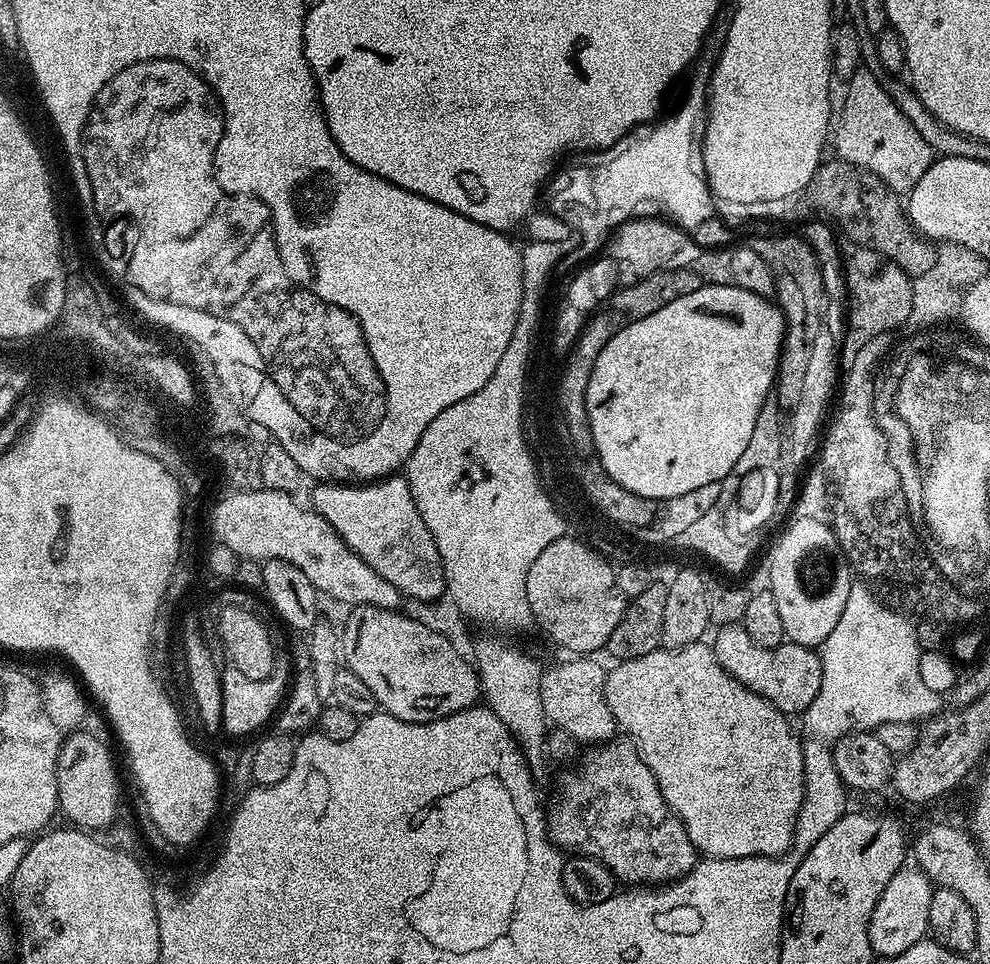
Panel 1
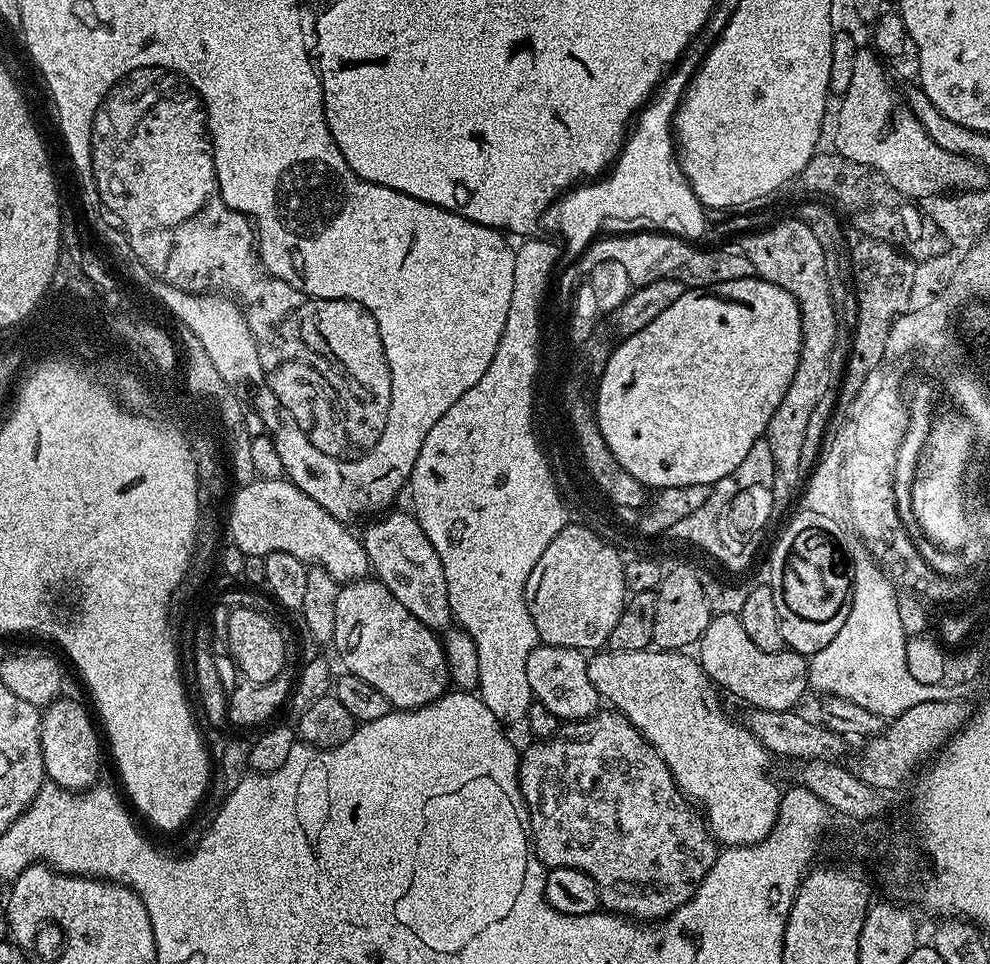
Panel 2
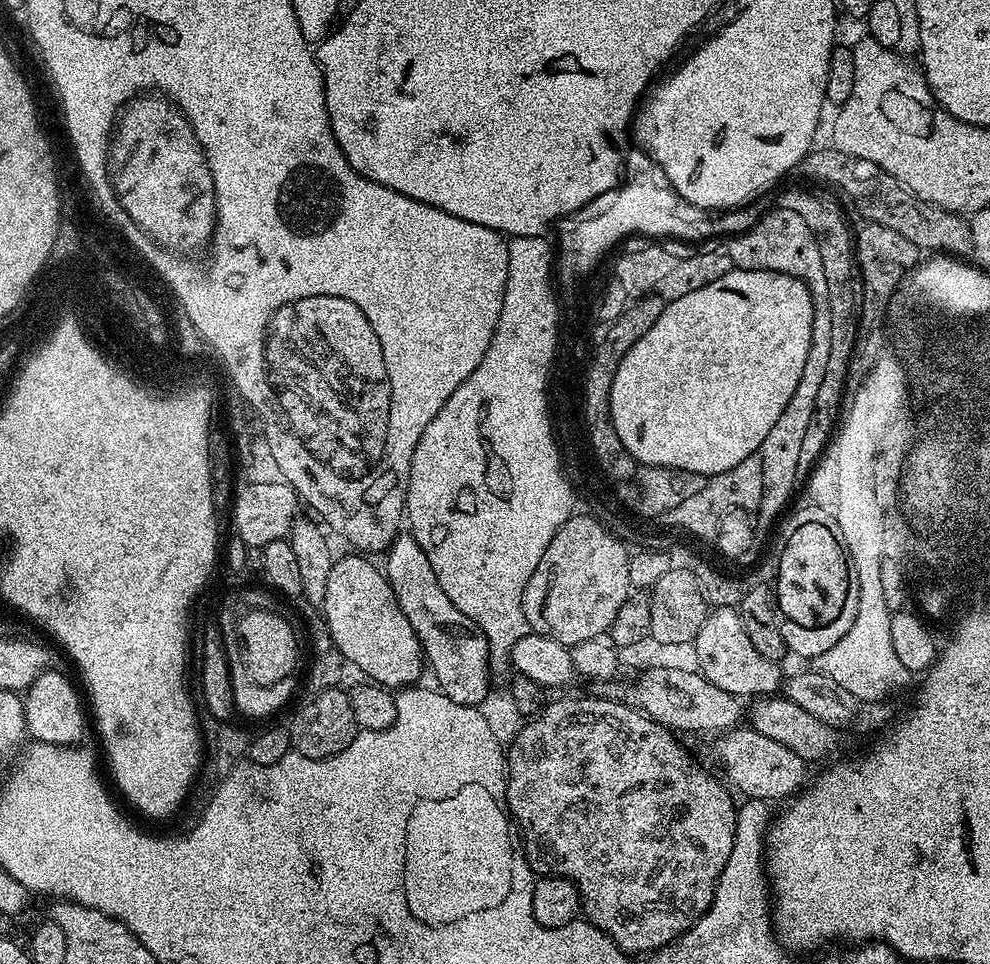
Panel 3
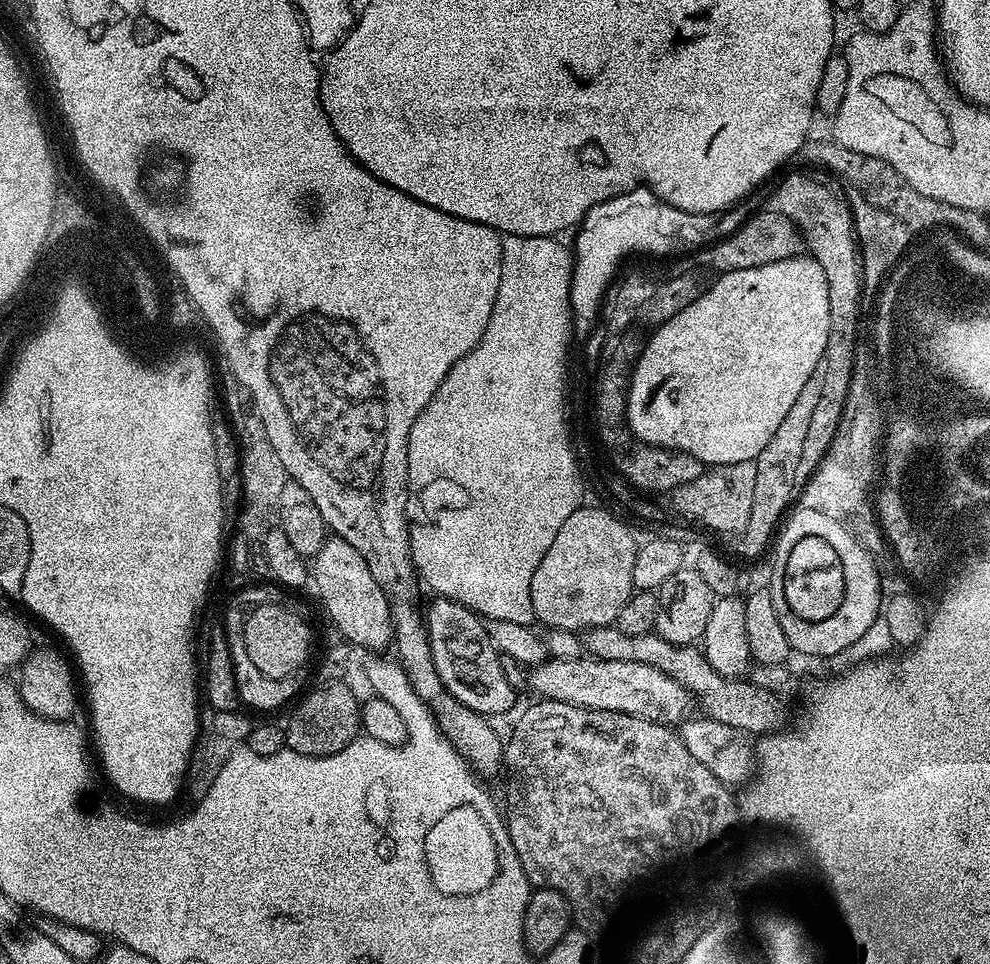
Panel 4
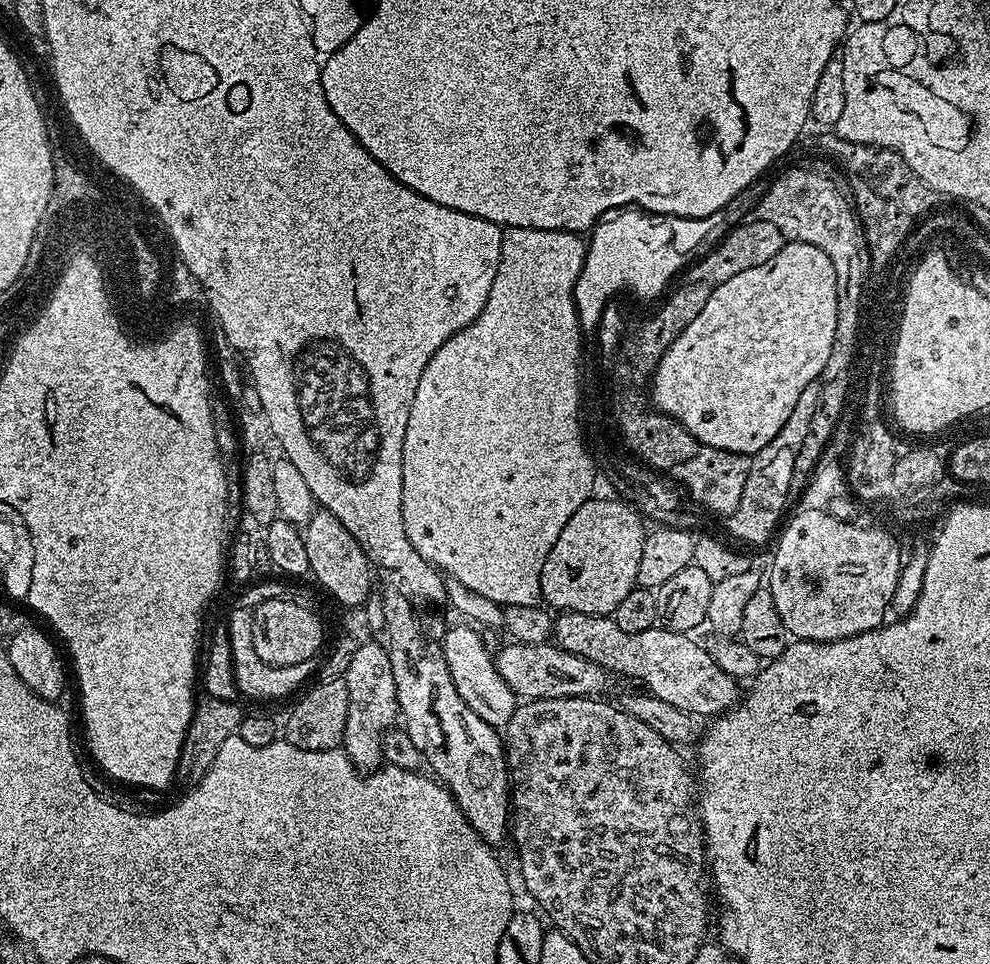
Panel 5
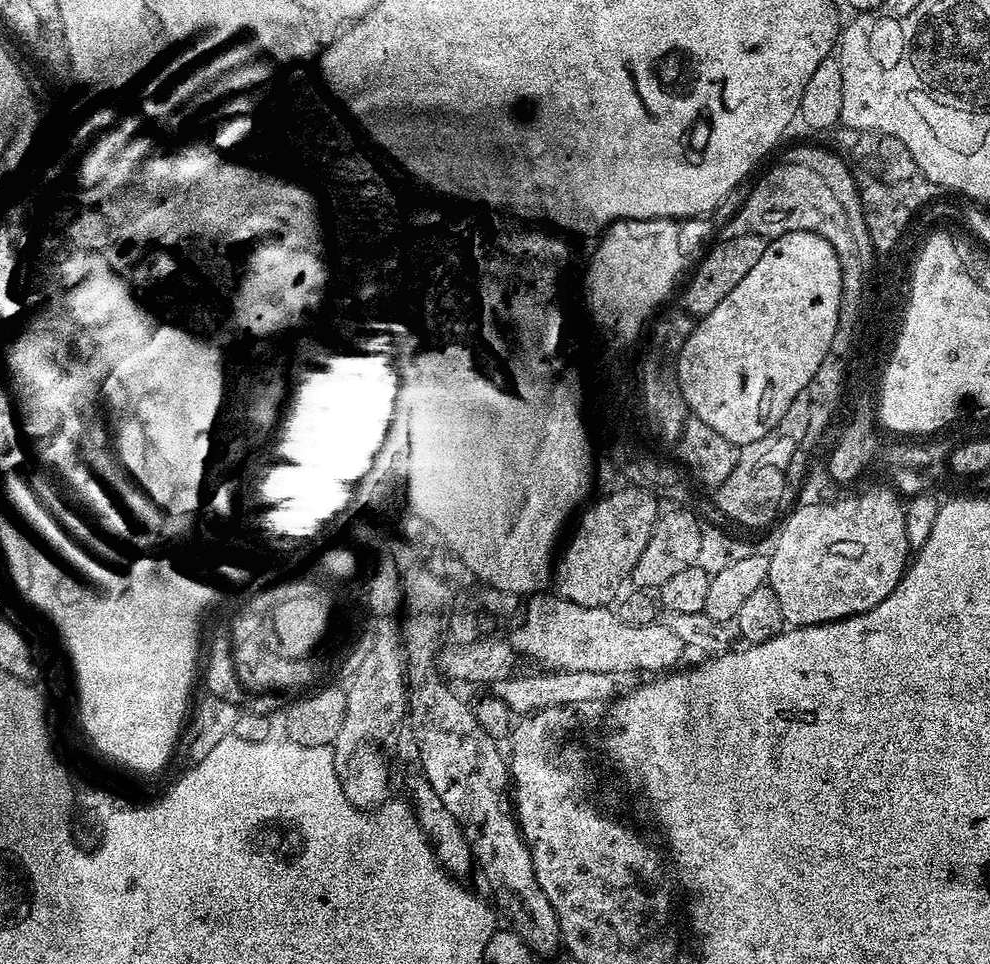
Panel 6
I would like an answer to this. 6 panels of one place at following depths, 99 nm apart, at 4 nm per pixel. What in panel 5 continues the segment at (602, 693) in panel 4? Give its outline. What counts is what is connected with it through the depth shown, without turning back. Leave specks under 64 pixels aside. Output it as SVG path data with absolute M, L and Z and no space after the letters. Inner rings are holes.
M555 643L508 645L496 652L495 663L498 674L509 684L510 690L517 697L529 700L549 700L550 698L574 698L575 696L599 697L600 692L610 680L609 673L602 666L590 662L586 658L578 658L578 654L570 654L557 648Z

